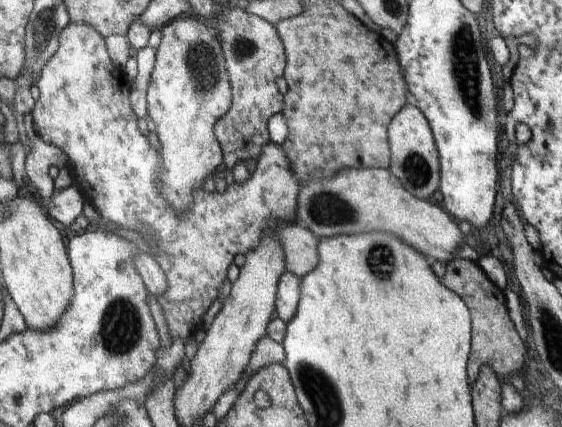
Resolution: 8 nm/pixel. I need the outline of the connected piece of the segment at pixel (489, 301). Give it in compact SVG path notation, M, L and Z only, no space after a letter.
M452 260L446 264L446 272L442 278L438 278L440 284L444 284L448 290L452 290L460 300L466 304L472 320L472 330L470 330L470 354L466 360L466 374L468 382L472 384L480 372L482 366L490 366L492 372L498 376L498 380L508 380L518 374L522 368L524 356L530 354L528 344L524 344L506 312L506 300L502 290L488 280L488 276L480 270L476 262L470 260Z

